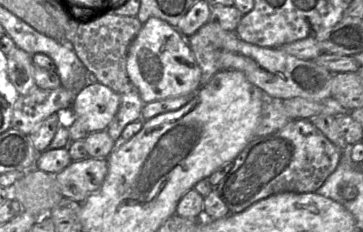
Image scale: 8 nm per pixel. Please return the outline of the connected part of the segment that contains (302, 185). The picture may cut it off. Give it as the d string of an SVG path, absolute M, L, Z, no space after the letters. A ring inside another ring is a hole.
M293 119L279 130L255 137L234 159L231 170L214 186L230 213L239 213L253 203L280 192L315 192L336 169L343 151L309 119Z

